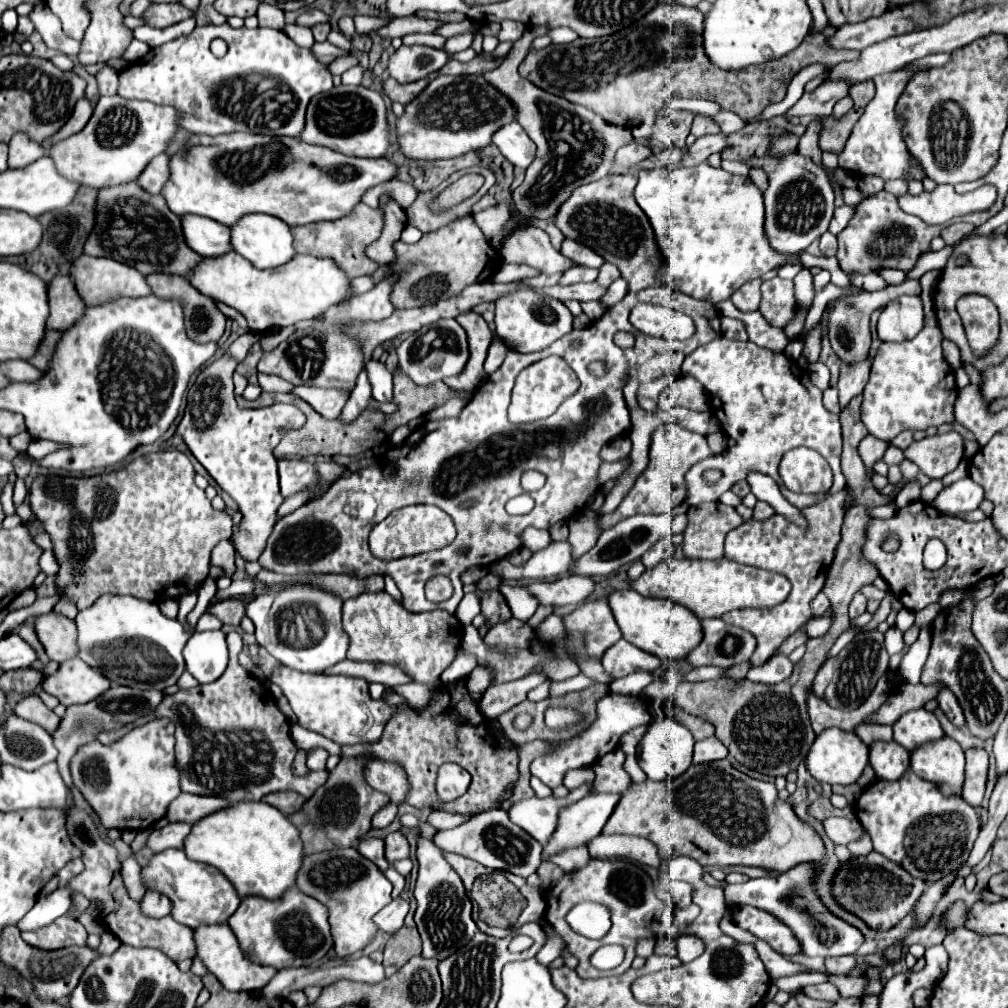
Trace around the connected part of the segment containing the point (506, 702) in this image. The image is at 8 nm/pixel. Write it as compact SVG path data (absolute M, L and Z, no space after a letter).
M530 674L526 678L520 678L516 682L508 682L508 684L498 684L498 686L490 686L484 696L480 698L480 712L482 716L492 722L496 720L500 714L508 712L512 706L520 704L524 700L524 696L528 694L528 690L540 686L542 682L548 682L548 676L540 676L540 674Z

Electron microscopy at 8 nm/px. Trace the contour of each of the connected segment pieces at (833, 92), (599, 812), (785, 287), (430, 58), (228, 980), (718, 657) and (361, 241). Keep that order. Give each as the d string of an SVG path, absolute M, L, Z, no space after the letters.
M828 80L820 84L814 92L806 94L788 110L786 116L800 116L809 114L815 117L825 117L832 114L832 108L838 100L848 96L852 82L848 80Z
M594 794L578 800L576 804L560 808L558 826L550 840L544 844L542 860L550 860L554 854L586 846L592 838L602 834L606 820L610 818L618 796Z
M772 278L762 282L762 304L760 314L766 318L770 326L784 328L796 314L796 296L794 296L794 282Z
M400 46L388 60L388 72L398 82L416 82L438 72L448 62L448 54L430 46Z
M228 924L196 928L194 930L194 944L196 944L196 958L200 958L202 964L208 968L208 972L212 972L220 980L220 984L224 984L224 988L228 988L230 992L256 992L256 990L264 988L278 972L272 966L260 966L260 964L250 962L242 954L238 940Z
M702 620L702 642L688 654L690 666L718 666L746 662L756 648L756 638L722 620Z
M356 204L356 208L346 214L344 218L330 220L330 222L314 222L314 224L304 224L304 226L294 226L292 236L294 236L294 250L298 254L310 254L316 258L330 258L336 262L340 270L344 270L348 276L364 276L372 274L378 264L374 260L368 260L364 256L364 248L376 240L382 232L382 210L380 208L370 208L366 204Z

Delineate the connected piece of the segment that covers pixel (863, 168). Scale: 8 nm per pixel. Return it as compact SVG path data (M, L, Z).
M904 66L890 74L874 76L876 96L866 106L862 118L858 120L858 124L854 126L854 130L846 142L844 152L838 156L840 168L844 168L846 172L852 172L860 178L864 178L864 176L880 176L882 180L896 180L896 178L924 180L926 178L926 172L920 166L914 166L910 162L910 152L908 152L908 148L904 144L904 136L902 136L904 120L896 114L896 102L902 96L902 92L912 76L914 76L914 72L910 66Z

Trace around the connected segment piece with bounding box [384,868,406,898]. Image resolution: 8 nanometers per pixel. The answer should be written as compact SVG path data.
M388 868L384 874L386 874L386 878L392 882L392 886L394 886L394 890L392 890L392 898L398 898L400 892L404 890L404 884L406 884L406 882L404 882L404 876L398 874L394 868Z

